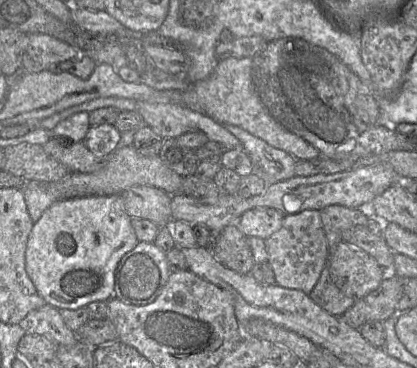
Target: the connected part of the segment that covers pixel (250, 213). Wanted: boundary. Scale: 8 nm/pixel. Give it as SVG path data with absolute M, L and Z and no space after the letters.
M257 207L244 212L235 224L246 237L266 240L279 230L283 217L276 209Z

